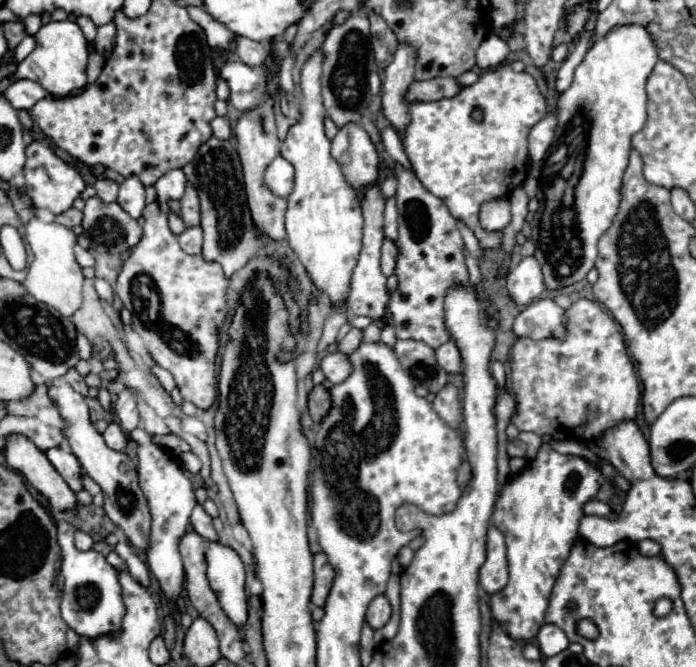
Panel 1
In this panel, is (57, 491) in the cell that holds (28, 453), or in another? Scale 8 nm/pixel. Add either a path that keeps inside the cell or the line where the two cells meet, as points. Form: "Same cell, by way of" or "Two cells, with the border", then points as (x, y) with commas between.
Same cell, by way of (40, 474)

